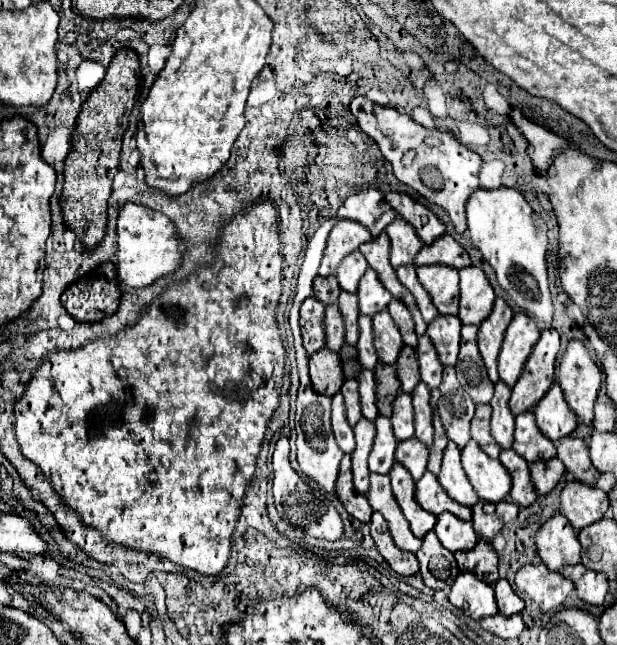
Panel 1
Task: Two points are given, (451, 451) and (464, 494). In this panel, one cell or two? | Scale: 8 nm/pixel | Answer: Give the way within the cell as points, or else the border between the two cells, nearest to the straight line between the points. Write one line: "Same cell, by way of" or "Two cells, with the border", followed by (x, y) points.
Same cell, by way of (455, 473)

